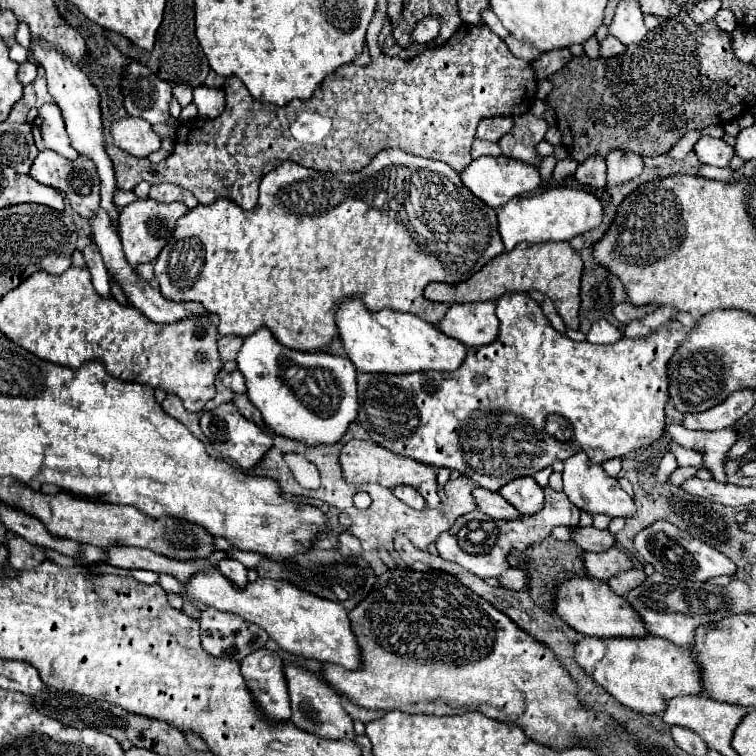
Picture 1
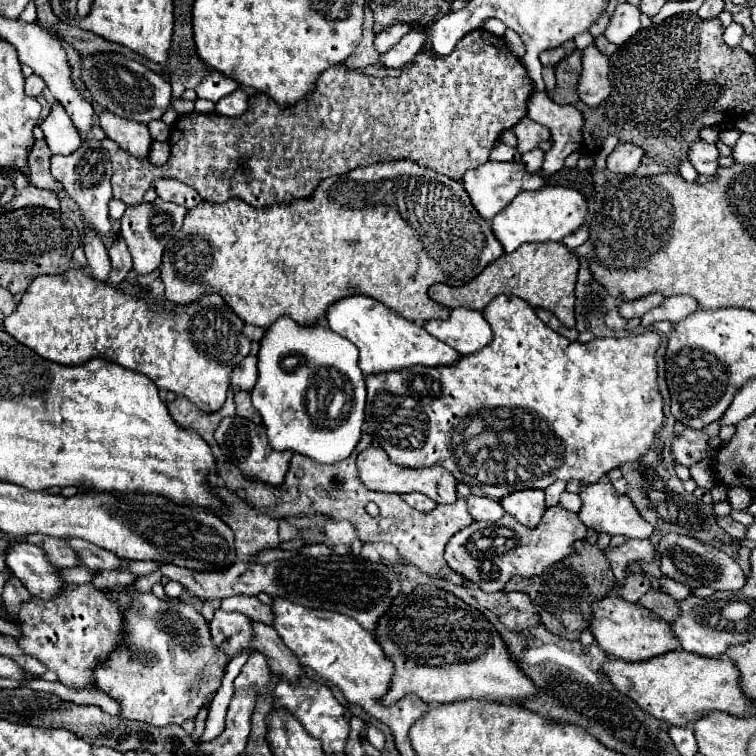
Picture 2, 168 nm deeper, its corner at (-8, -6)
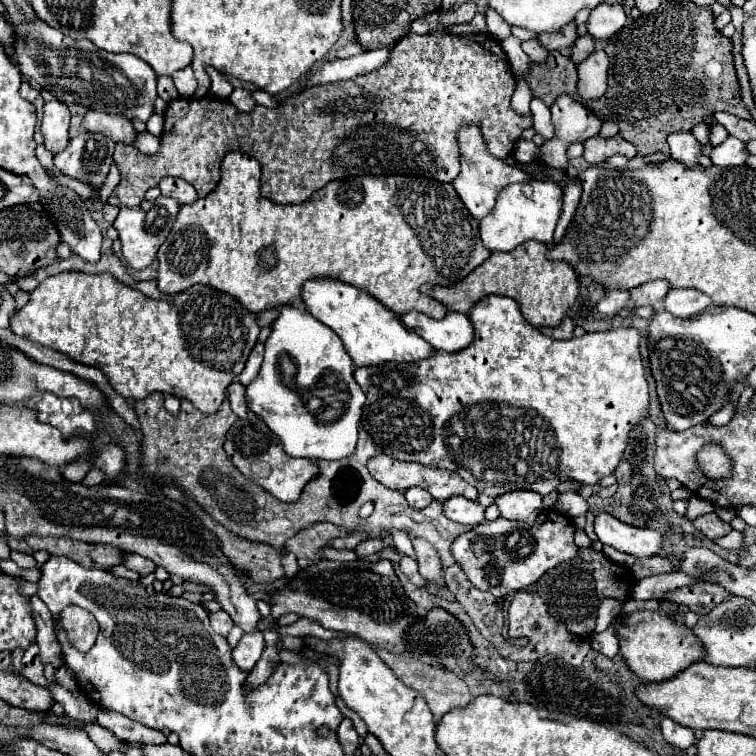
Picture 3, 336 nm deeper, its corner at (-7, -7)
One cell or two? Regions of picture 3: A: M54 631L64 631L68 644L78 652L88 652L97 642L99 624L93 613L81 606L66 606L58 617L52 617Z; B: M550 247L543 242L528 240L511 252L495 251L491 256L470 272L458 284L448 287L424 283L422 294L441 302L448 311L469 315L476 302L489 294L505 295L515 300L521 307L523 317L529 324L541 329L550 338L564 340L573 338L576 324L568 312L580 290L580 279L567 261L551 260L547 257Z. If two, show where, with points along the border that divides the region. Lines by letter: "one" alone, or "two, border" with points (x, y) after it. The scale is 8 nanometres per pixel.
A: one
B: two, border (568, 315), (557, 325), (541, 326), (539, 328)

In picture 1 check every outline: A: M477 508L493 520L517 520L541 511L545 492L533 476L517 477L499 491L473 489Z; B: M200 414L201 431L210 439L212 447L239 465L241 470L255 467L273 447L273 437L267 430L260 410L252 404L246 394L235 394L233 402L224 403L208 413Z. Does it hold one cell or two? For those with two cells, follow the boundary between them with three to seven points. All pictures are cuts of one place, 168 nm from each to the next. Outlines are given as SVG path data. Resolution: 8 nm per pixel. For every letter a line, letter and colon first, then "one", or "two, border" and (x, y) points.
A: two, border (499, 491), (510, 503), (523, 515)
B: two, border (233, 402), (241, 414), (267, 432)

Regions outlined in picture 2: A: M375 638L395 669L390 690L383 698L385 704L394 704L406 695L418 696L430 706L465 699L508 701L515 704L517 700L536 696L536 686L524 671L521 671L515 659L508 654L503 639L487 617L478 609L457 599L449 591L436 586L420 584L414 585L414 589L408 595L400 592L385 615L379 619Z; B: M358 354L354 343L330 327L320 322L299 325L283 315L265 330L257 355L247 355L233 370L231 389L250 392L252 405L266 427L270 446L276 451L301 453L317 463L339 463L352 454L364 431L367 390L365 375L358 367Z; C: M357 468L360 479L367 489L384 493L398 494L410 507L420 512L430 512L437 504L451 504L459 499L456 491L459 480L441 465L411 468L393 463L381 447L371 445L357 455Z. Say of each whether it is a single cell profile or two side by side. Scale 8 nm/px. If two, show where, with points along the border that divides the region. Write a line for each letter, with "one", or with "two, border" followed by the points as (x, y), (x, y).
A: one
B: two, border (257, 355), (257, 377), (251, 391)
C: two, border (401, 495), (405, 492), (419, 491), (437, 503)

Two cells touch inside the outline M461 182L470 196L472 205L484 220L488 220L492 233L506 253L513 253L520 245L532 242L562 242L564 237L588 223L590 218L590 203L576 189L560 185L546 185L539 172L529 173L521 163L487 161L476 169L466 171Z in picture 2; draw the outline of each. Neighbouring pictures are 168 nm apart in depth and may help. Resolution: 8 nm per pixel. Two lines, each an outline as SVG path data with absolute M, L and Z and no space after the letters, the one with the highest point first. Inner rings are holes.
M487 161L476 169L466 171L462 176L462 185L470 196L478 214L488 222L500 211L503 211L514 197L524 191L534 191L545 186L545 180L540 173L529 173L521 163Z
M546 185L534 191L524 191L490 221L492 233L504 252L513 253L527 243L562 242L564 237L579 229L590 218L590 203L576 189L560 185Z

